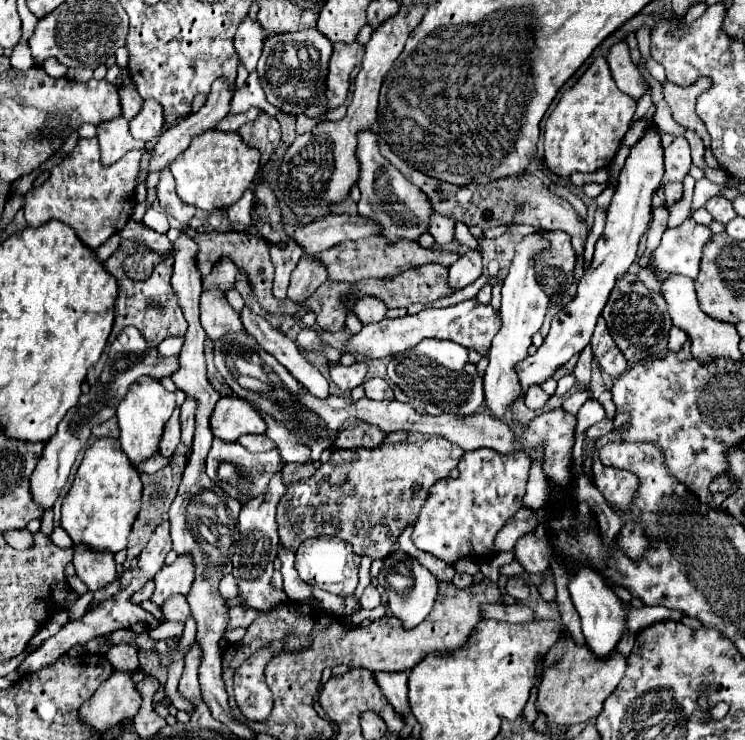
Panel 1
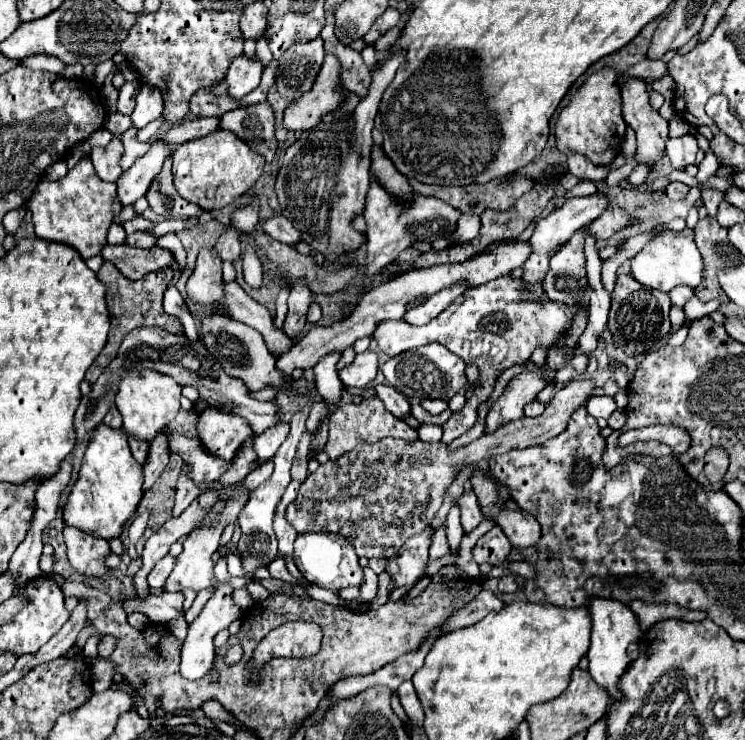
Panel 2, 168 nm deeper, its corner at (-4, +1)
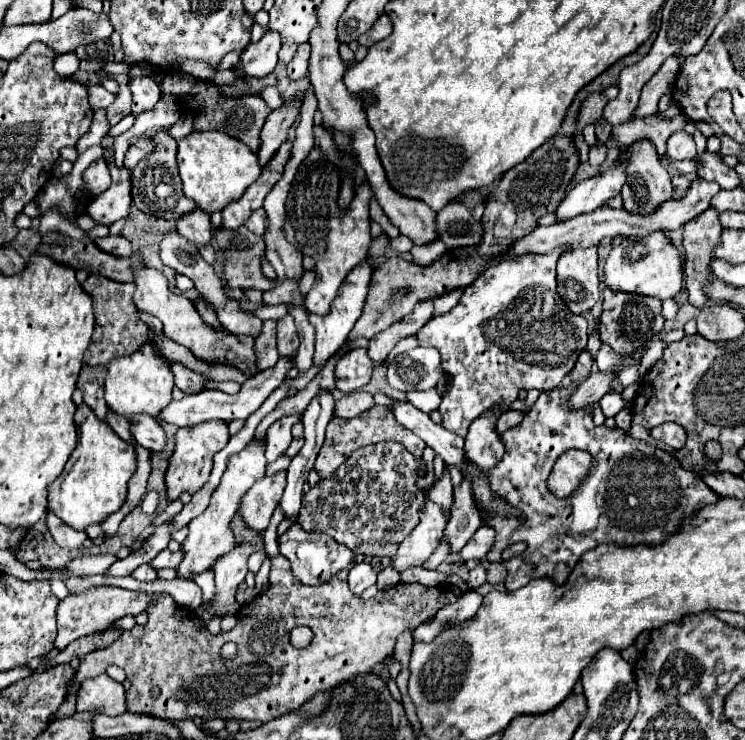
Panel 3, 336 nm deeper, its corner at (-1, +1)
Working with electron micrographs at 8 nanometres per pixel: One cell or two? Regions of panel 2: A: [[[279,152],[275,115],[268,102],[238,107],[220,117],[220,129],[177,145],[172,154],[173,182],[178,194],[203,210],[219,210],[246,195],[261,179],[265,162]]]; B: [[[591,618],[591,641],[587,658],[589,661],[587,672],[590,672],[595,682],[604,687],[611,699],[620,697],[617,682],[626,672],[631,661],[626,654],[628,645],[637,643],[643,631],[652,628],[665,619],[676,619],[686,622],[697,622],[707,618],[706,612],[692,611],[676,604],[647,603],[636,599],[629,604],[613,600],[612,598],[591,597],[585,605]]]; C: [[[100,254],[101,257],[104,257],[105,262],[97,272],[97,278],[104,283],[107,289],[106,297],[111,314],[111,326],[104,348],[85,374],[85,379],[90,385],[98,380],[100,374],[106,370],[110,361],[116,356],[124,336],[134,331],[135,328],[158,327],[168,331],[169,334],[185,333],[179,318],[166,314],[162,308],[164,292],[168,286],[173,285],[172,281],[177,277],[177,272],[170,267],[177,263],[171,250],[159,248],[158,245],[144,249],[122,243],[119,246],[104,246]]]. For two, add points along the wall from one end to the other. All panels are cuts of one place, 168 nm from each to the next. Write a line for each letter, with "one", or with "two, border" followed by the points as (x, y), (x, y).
A: two, border (220, 129), (228, 129), (234, 133), (252, 150), (259, 153), (265, 161)
B: two, border (629, 604), (639, 620), (642, 631)
C: two, border (105, 261), (109, 260), (126, 277), (133, 280), (143, 277), (156, 269), (169, 266)

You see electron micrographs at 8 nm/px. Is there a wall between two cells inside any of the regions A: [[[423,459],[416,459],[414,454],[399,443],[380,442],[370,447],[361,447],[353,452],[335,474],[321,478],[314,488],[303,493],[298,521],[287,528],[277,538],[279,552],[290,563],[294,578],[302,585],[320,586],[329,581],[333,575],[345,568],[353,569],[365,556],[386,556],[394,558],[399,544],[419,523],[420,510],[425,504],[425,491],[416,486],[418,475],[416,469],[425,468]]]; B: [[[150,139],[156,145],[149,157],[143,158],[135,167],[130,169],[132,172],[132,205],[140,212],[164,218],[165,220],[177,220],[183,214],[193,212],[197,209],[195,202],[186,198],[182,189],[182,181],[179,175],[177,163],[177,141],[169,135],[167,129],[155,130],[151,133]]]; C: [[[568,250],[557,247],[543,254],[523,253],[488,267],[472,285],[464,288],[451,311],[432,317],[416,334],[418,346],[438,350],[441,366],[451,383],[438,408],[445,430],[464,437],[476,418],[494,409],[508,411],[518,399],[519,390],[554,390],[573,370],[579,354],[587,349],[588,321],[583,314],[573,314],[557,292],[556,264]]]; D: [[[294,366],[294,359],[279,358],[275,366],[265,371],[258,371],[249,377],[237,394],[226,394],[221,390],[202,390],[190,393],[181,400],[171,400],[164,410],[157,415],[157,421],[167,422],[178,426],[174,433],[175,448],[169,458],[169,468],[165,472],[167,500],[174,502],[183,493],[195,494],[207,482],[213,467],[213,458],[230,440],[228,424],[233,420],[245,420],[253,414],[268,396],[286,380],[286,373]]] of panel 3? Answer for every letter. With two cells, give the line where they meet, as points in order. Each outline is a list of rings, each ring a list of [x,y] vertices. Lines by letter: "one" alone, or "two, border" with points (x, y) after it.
A: two, border (298, 521), (297, 523), (303, 529), (328, 534), (354, 553), (364, 556)
B: one
C: one
D: two, border (227, 424), (221, 420), (205, 420), (195, 425), (179, 427)

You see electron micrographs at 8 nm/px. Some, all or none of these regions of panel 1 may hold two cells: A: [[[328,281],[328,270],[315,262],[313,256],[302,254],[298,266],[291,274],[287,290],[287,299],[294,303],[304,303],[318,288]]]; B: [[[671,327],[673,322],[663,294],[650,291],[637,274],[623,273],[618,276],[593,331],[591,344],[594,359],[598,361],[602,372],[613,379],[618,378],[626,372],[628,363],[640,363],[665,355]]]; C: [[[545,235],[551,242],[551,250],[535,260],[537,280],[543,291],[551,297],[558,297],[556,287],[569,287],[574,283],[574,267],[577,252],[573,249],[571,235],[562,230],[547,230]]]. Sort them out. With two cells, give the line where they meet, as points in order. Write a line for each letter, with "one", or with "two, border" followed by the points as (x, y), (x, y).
A: one
B: two, border (601, 316), (607, 326), (608, 333), (627, 363)
C: one

